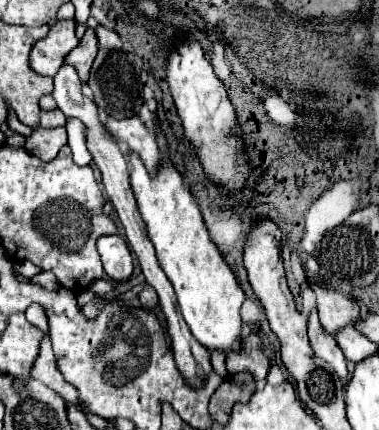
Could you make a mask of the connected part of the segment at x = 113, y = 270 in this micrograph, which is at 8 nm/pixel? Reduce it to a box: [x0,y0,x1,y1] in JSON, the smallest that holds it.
[97,235,133,281]

